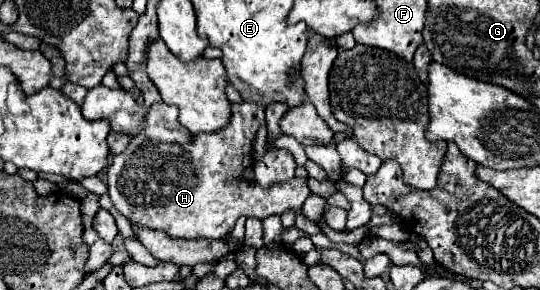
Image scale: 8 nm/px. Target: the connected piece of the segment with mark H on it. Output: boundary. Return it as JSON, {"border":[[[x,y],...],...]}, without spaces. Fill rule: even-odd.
{"border":[[[157,102],[147,112],[147,128],[141,130],[127,146],[125,152],[113,158],[107,168],[109,198],[119,214],[129,218],[131,224],[141,224],[145,228],[157,228],[173,238],[195,240],[195,238],[225,238],[239,216],[267,218],[271,214],[281,216],[285,210],[293,208],[301,214],[305,198],[311,194],[307,180],[289,180],[271,188],[259,188],[253,178],[253,140],[259,124],[265,122],[265,108],[253,102],[233,104],[231,122],[213,134],[193,136],[177,122],[177,106]]]}

